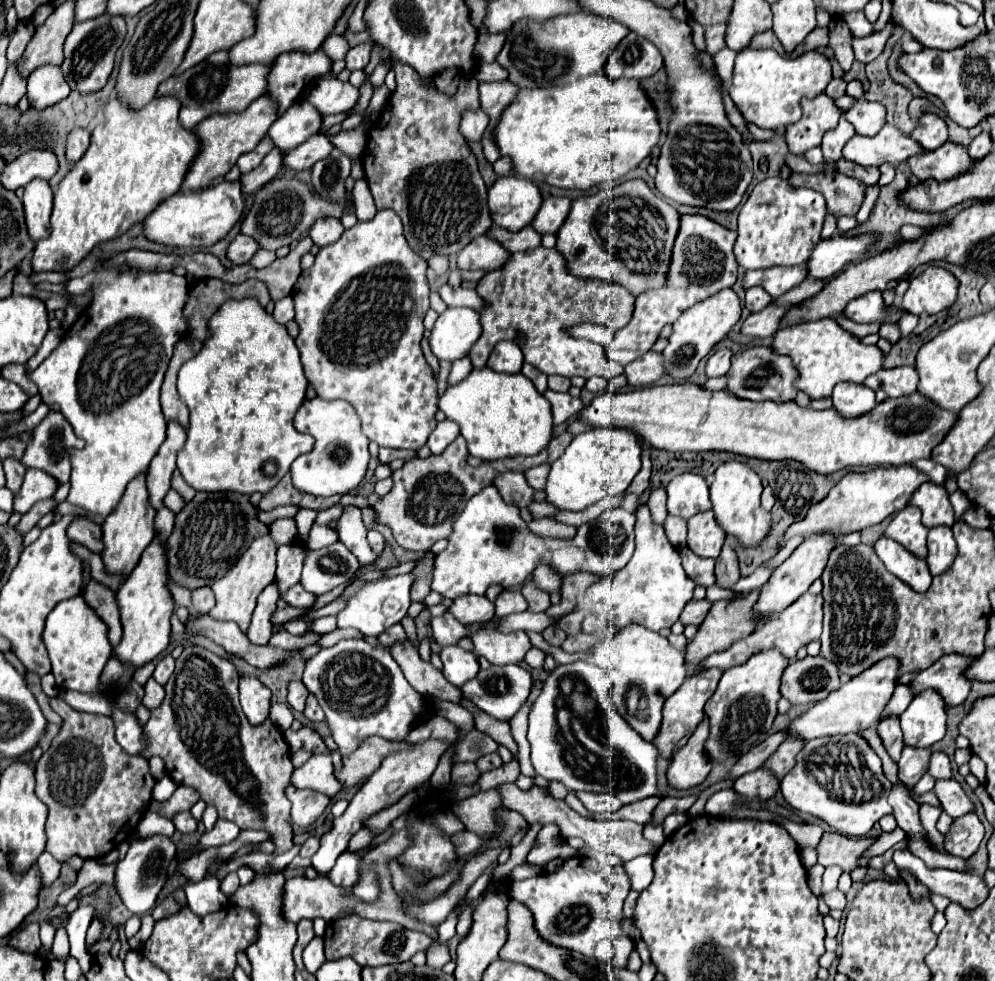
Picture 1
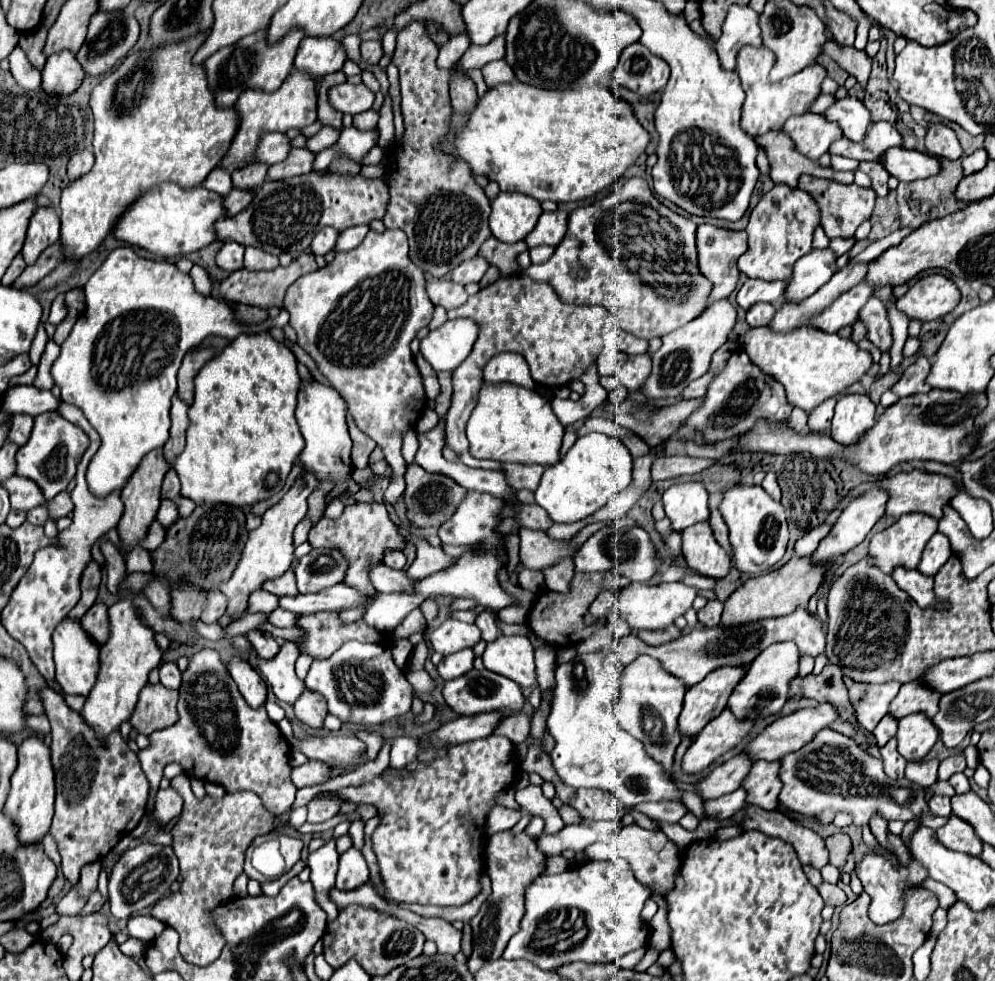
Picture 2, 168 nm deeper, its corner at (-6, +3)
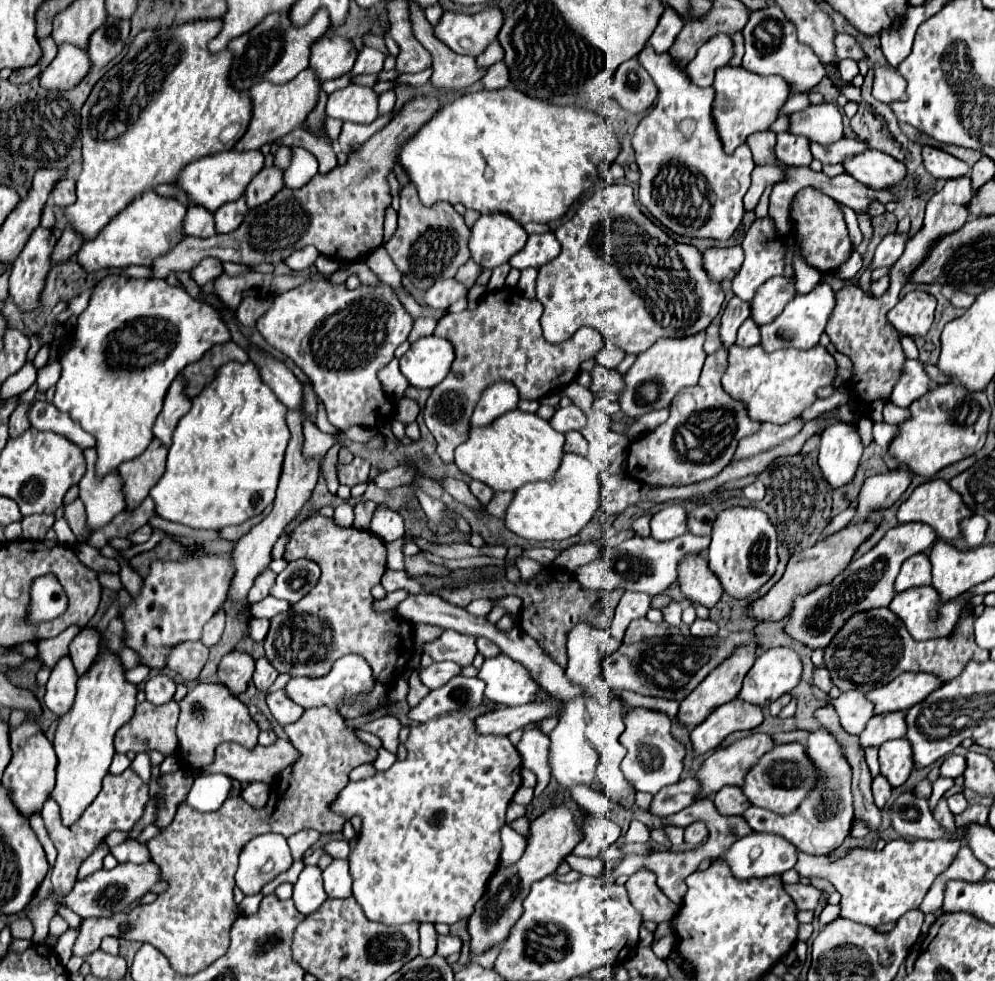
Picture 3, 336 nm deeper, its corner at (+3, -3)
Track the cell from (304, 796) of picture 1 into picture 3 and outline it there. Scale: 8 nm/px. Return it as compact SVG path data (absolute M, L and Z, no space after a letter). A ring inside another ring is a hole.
M305 829L305 831L297 831L293 835L287 837L287 843L291 847L291 855L293 859L301 859L303 853L319 839L319 833L313 829Z

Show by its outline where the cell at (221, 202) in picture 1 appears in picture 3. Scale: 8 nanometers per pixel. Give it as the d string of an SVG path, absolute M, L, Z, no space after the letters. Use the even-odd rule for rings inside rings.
M147 191L143 195L139 195L137 199L133 199L133 203L129 203L125 207L125 211L119 211L111 223L107 223L99 235L93 239L93 241L85 241L81 245L81 251L79 251L79 263L87 269L87 271L97 271L97 269L103 269L103 267L129 267L129 265L147 265L151 267L151 263L165 255L167 251L171 251L177 243L183 241L183 221L185 221L185 215L187 215L187 207L177 201L175 197L163 197L163 195L157 195L155 191Z

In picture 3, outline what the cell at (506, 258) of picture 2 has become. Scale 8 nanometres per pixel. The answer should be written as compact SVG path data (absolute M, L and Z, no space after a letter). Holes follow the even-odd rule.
M469 259L469 261L457 271L457 279L459 279L461 283L465 283L467 287L473 287L473 283L475 283L475 279L481 275L481 271L483 271L483 267L481 267L479 263L473 263L473 259Z

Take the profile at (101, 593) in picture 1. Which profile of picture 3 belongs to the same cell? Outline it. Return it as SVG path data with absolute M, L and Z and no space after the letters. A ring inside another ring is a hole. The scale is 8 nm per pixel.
M85 627L81 629L81 633L77 633L69 645L69 655L71 661L77 669L77 675L85 673L89 669L89 665L93 663L95 655L99 653L99 641L101 641L101 633L93 631L93 627Z

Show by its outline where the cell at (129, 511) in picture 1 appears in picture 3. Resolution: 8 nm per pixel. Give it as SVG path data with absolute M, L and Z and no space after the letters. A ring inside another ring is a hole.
M155 437L143 455L119 465L119 475L123 479L123 495L127 501L125 511L133 511L133 507L139 507L141 501L149 495L151 487L165 471L165 459L167 449Z

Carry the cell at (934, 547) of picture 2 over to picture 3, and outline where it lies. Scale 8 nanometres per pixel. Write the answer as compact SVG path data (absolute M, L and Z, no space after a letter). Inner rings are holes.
M917 553L913 557L909 557L903 567L901 573L895 581L895 591L905 591L909 587L921 587L921 585L931 585L931 563L929 557L925 553Z

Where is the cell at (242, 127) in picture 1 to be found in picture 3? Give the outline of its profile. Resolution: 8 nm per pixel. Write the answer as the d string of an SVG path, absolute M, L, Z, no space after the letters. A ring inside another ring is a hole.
M305 69L301 71L295 79L291 79L285 85L273 85L269 81L257 83L249 89L251 97L251 121L245 131L245 135L237 141L235 149L237 151L251 151L251 149L261 149L265 143L273 143L275 139L281 139L283 135L291 133L295 127L301 127L305 123L307 113L315 107L319 95L319 81L313 71Z

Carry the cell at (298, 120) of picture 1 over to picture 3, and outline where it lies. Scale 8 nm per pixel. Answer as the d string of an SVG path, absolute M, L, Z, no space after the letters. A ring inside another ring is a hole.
M231 149L231 151L223 151L223 153L209 155L199 161L189 163L185 167L185 171L181 171L181 175L177 177L177 183L187 191L187 195L191 197L193 203L203 205L211 211L217 211L223 203L235 201L245 193L245 187L263 169L263 163L265 163L265 155L259 149L245 151L245 153Z

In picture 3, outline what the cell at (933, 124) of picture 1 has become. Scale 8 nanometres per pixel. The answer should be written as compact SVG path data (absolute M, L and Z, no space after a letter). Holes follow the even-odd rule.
M923 145L923 163L927 167L927 171L933 177L941 177L941 179L957 179L961 175L969 173L969 165L963 163L961 159L945 153L943 149L931 147L931 145Z

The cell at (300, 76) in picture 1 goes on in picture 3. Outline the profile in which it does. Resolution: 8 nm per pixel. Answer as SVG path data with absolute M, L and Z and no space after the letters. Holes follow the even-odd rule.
M321 37L311 45L309 67L315 71L317 79L323 83L349 73L355 59L357 59L357 51L353 49L349 39Z

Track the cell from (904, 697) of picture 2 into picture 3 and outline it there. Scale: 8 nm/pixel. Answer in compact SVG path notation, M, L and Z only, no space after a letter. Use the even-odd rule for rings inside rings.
M893 711L889 715L871 717L865 731L859 737L861 737L863 749L867 749L871 745L879 747L889 739L905 737L905 711Z

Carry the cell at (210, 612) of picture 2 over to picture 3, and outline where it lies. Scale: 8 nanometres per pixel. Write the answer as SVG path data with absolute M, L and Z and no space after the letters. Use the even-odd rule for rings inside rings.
M221 607L221 611L217 611L217 615L213 615L213 619L209 619L209 623L205 623L201 643L205 647L215 645L223 633L223 627L225 627L225 609Z

